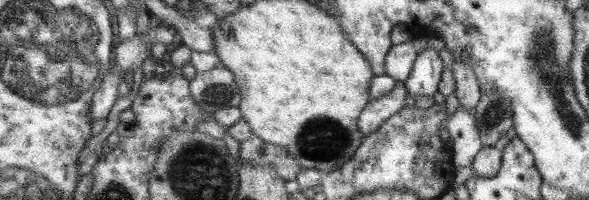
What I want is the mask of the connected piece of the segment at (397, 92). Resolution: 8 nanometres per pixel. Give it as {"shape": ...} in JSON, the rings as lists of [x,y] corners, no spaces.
{"shape":[[[397,81],[395,88],[387,96],[371,99],[370,104],[363,109],[361,117],[358,118],[359,131],[363,132],[365,138],[377,133],[388,118],[407,106],[405,104],[407,94],[409,95],[410,92],[406,81]]]}

